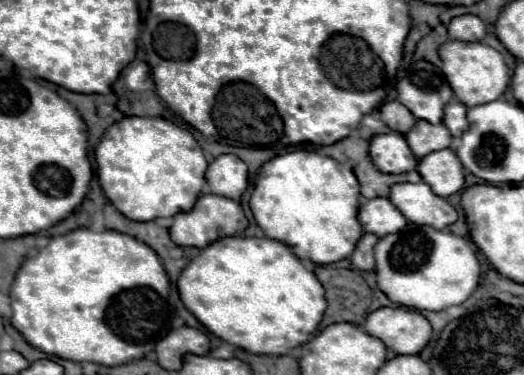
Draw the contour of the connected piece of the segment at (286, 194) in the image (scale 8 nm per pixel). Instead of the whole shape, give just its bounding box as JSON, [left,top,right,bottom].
[249,150,363,264]

